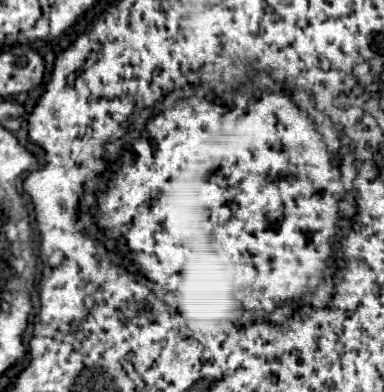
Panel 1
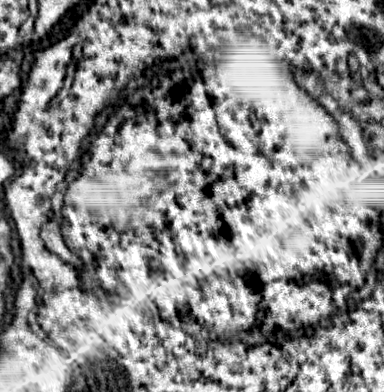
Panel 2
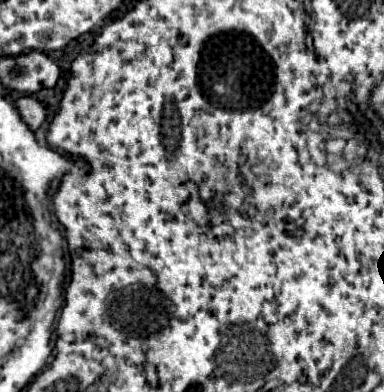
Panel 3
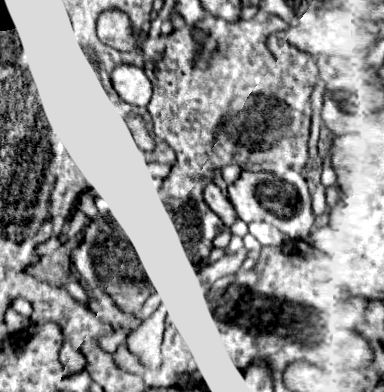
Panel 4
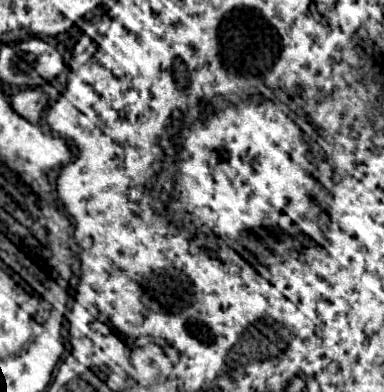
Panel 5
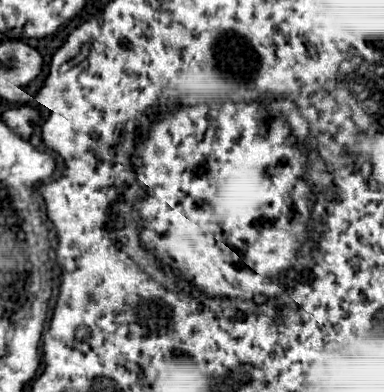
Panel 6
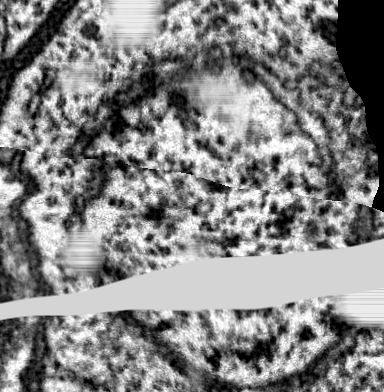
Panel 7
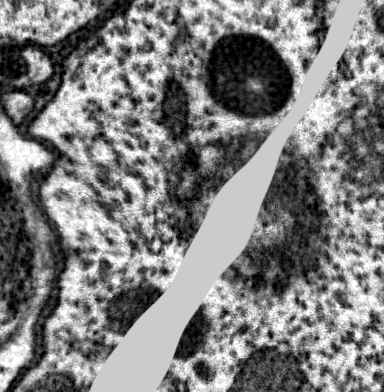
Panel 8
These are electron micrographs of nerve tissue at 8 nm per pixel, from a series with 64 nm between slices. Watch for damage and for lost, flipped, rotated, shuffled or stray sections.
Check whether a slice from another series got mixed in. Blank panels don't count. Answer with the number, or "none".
4

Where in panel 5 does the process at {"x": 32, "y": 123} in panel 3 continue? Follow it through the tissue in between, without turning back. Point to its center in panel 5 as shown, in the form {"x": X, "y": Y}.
{"x": 30, "y": 103}

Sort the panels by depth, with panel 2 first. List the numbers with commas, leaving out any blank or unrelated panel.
2, 7, 1, 6, 5, 8, 3

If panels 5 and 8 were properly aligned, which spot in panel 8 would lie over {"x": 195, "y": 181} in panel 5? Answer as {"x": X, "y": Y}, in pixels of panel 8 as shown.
{"x": 184, "y": 206}

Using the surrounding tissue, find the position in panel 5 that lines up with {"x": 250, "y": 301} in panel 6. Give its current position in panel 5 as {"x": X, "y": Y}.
{"x": 264, "y": 270}

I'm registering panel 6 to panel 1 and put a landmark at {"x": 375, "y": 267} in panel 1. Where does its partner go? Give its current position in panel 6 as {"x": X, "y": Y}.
{"x": 366, "y": 261}

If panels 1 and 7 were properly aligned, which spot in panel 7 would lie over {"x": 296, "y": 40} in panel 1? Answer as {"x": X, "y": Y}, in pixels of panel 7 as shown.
{"x": 252, "y": 23}

